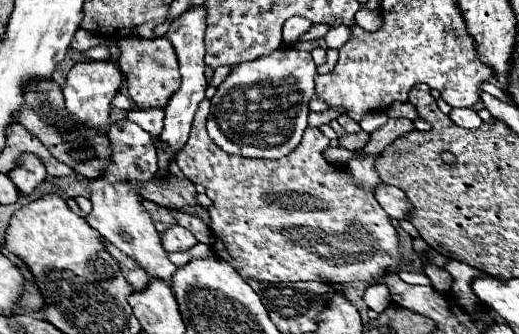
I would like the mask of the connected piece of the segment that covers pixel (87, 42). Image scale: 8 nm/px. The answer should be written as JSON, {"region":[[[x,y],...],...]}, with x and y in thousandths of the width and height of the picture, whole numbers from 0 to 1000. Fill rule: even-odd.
{"region":[[[154,84],[154,90],[146,90],[139,144],[143,144],[143,150],[154,150],[154,156],[166,156],[166,150],[181,144],[189,126],[193,126],[193,108],[185,108],[185,102],[177,102],[177,96]]]}

